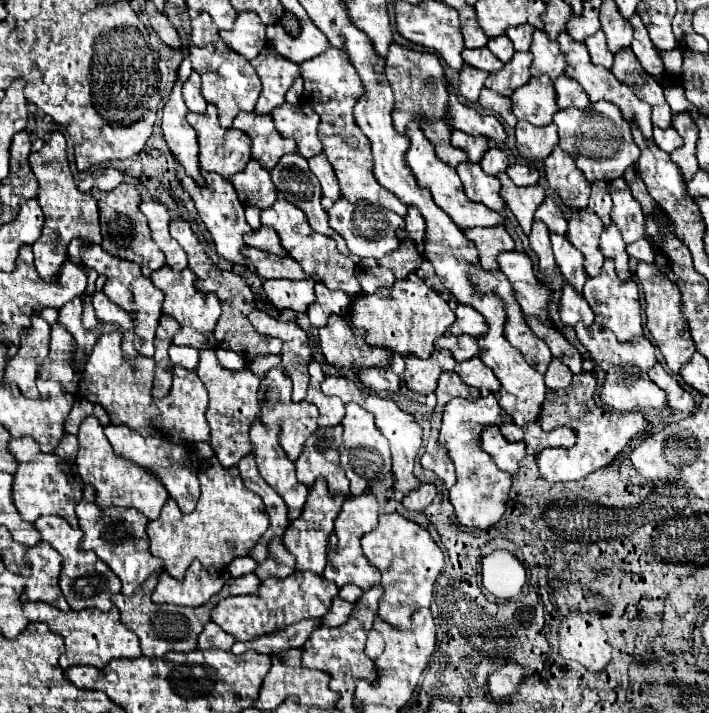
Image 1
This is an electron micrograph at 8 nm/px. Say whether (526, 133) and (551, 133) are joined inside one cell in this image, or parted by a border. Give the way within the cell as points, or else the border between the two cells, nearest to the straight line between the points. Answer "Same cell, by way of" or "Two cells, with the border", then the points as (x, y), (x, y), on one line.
Same cell, by way of (540, 140)

